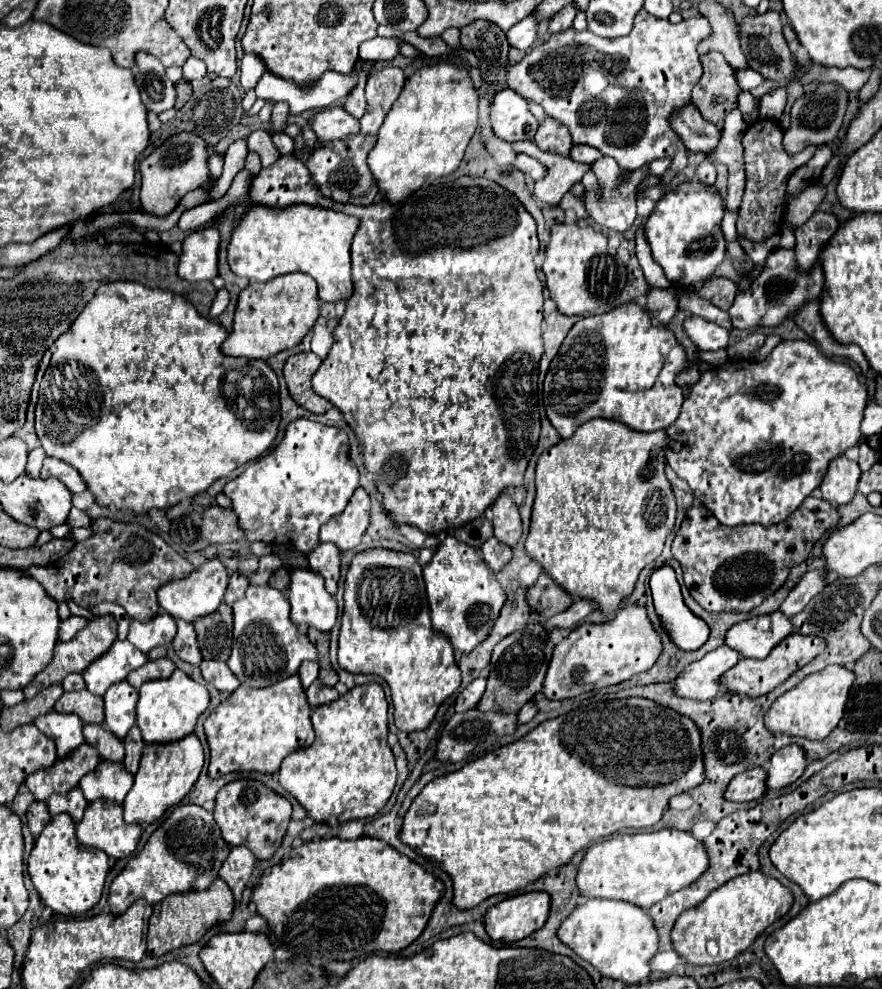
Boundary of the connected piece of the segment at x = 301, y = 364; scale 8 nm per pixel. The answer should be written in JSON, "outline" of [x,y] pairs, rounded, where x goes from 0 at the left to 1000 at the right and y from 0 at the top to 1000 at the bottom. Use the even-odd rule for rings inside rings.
{"outline":[[[336,357],[327,361],[322,369],[322,383],[331,403],[351,418],[365,420],[374,412],[374,407],[354,395],[351,383],[363,371],[363,363],[356,357]]]}

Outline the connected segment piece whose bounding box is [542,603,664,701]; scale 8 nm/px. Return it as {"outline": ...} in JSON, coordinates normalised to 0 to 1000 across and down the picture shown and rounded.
{"outline":[[[710,610],[696,626],[685,630],[660,630],[639,644],[626,662],[615,701],[621,707],[644,707],[662,699],[692,695],[714,687],[721,680],[739,676],[751,660],[751,644],[735,626],[732,612]]]}

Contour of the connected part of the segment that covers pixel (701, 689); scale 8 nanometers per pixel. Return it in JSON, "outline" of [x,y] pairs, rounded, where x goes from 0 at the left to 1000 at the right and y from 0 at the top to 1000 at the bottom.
{"outline":[[[819,652],[800,660],[794,668],[782,670],[764,689],[766,703],[794,707],[794,709],[810,707],[819,699],[816,685],[825,676],[830,676],[837,668],[839,668],[839,662],[834,662],[832,656],[825,656],[825,652]]]}

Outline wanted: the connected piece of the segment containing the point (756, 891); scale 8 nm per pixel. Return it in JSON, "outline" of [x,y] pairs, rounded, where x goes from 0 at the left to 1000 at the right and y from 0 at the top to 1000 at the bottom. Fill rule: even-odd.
{"outline":[[[864,881],[832,887],[816,899],[807,901],[807,907],[803,907],[798,915],[780,919],[769,927],[762,939],[764,960],[780,976],[810,976],[832,970],[846,962],[868,937],[889,927],[896,921],[898,911],[898,901]],[[803,951],[812,951],[814,966],[807,968],[803,964]]]}

